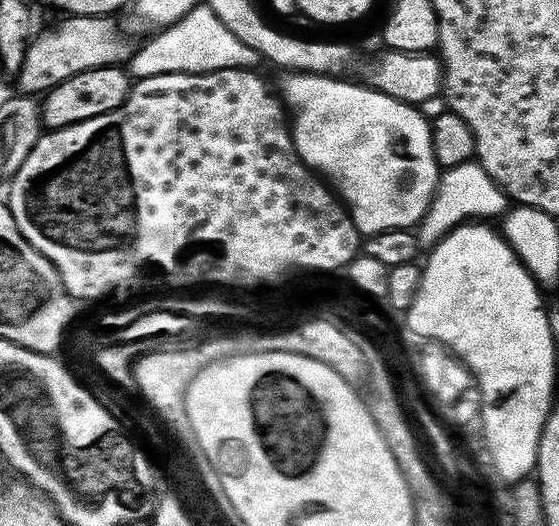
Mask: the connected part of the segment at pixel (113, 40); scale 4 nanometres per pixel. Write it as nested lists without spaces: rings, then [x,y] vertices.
[[[110,16],[100,18],[75,18],[71,17],[64,26],[58,26],[51,34],[42,34],[33,39],[26,47],[26,57],[22,60],[22,65],[17,71],[17,88],[23,95],[38,96],[43,92],[49,92],[55,86],[59,86],[64,80],[76,76],[85,70],[99,70],[102,67],[113,66],[125,63],[125,58],[131,59],[134,48],[122,39],[122,34],[118,31],[118,26],[114,23],[115,19]]]

